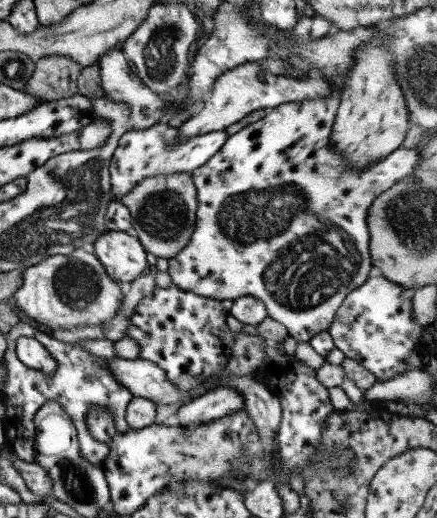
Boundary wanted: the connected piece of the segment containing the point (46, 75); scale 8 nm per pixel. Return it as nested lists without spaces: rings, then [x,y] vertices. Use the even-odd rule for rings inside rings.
[[[61,55],[45,56],[34,61],[36,69],[27,81],[24,90],[33,95],[38,104],[80,94],[77,89],[77,78],[82,66]]]

